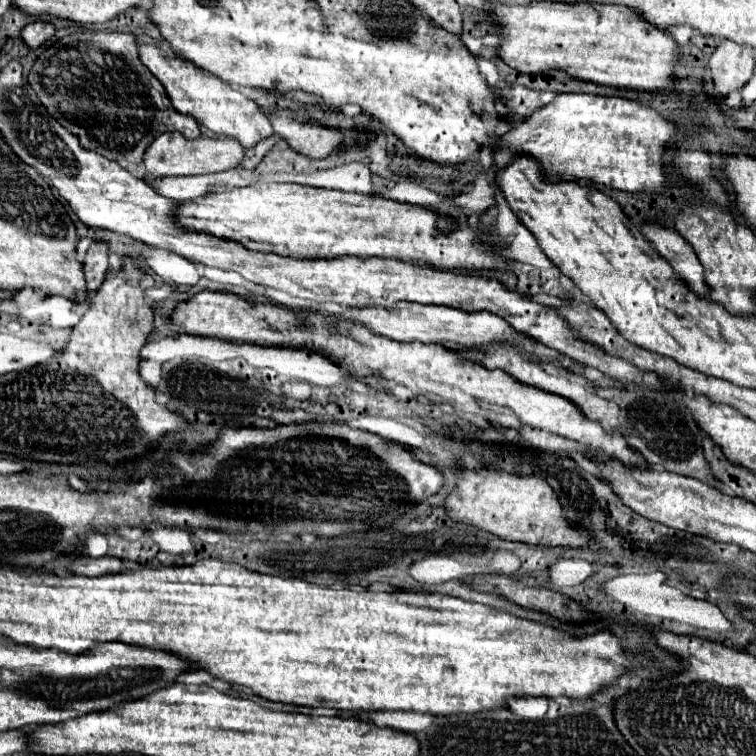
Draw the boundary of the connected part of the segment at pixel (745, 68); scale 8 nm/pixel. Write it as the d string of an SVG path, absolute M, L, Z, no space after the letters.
M723 40L713 52L709 66L715 96L723 98L729 92L741 90L749 82L755 66L755 50L731 40Z

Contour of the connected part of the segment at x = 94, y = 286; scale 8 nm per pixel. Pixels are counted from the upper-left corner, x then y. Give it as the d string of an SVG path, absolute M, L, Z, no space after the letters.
M93 242L83 264L85 280L87 280L87 294L97 292L99 286L103 284L107 276L107 260L109 260L107 246L103 242Z

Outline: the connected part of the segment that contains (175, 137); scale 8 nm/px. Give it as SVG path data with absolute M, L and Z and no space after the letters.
M165 132L161 134L149 150L145 150L145 178L169 178L169 176L197 176L197 174L211 174L223 172L229 168L237 168L243 160L241 144L225 138L225 140L211 140L211 138L195 138L187 140L181 132Z

